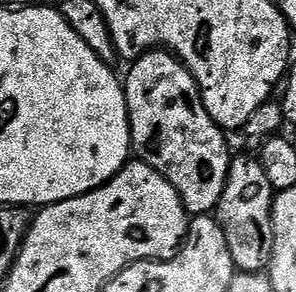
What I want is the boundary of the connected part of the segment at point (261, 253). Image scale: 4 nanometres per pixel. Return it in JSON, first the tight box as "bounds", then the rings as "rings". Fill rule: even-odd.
{"bounds":[213,157,273,272],"rings":[[[232,157],[229,176],[225,184],[225,192],[221,192],[221,200],[215,205],[213,216],[221,224],[221,232],[225,232],[225,240],[229,244],[229,256],[233,256],[236,271],[263,272],[271,265],[273,256],[273,224],[271,223],[271,204],[273,191],[265,170],[261,168],[258,157]]]}

